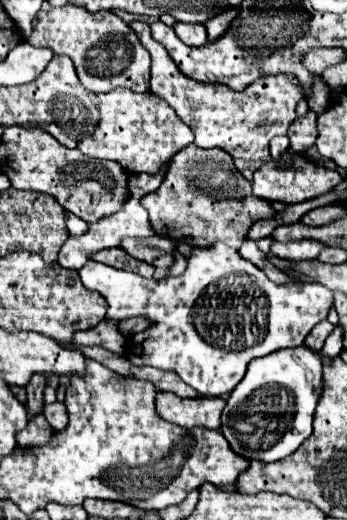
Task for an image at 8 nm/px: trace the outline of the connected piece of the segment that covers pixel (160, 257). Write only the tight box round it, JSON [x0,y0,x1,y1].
[122,235,174,269]

